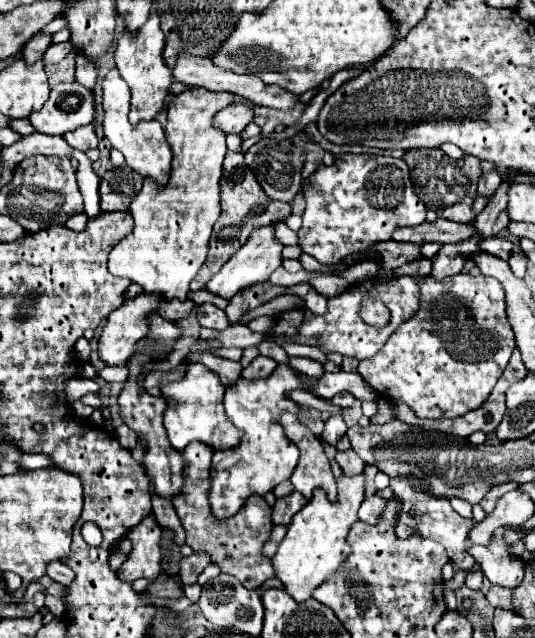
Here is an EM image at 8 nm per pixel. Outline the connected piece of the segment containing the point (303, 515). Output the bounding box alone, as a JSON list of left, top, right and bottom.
[273,477,365,603]

